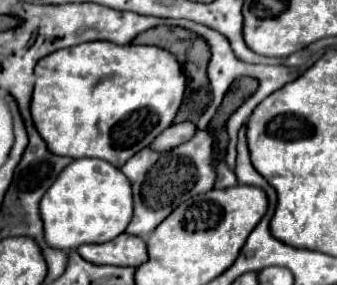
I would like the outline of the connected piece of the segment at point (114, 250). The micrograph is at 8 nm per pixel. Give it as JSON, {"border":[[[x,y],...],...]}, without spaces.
{"border":[[[123,234],[107,244],[83,244],[77,248],[79,254],[93,264],[113,266],[141,266],[147,262],[147,244],[139,236]]]}

